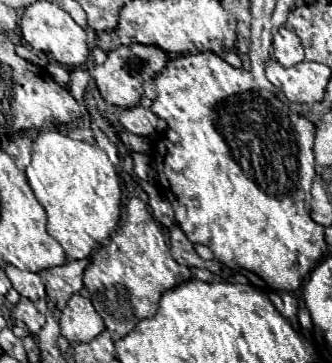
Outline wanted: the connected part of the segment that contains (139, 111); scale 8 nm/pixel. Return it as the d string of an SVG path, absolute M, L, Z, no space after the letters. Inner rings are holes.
M137 105L133 109L125 109L119 115L119 121L127 131L131 131L135 135L143 135L143 137L151 135L157 129L157 115L151 109L145 109L141 105Z

